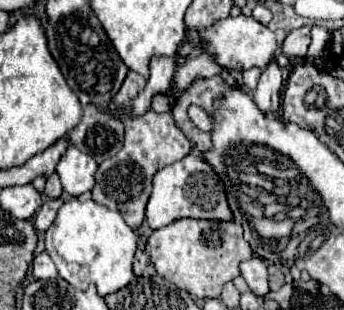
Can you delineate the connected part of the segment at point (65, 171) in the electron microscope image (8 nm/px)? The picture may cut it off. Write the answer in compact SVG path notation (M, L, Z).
M71 146L57 164L57 174L61 178L63 190L71 196L81 196L87 190L93 190L95 172L97 162L75 146Z

